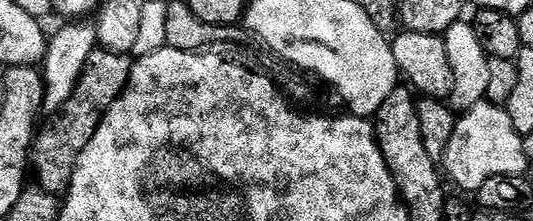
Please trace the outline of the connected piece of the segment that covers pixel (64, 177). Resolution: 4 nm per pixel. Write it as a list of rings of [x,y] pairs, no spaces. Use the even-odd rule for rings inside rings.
[[[104,49],[93,51],[91,57],[87,57],[83,73],[75,85],[75,93],[71,93],[70,99],[58,112],[44,120],[43,126],[33,136],[29,162],[32,178],[37,178],[34,179],[36,186],[56,197],[64,196],[68,191],[75,165],[83,149],[87,149],[87,141],[95,137],[95,129],[99,129],[101,118],[128,87],[134,62],[132,54],[124,55]]]

